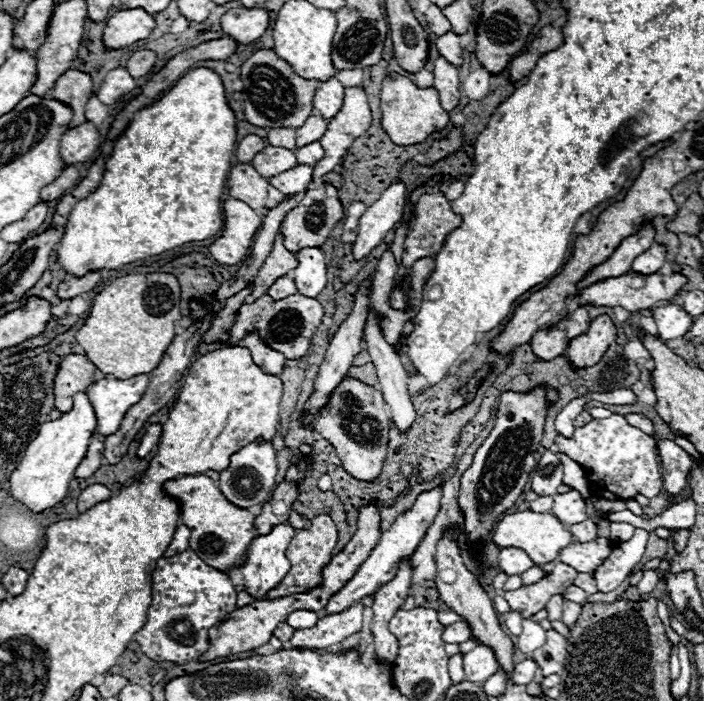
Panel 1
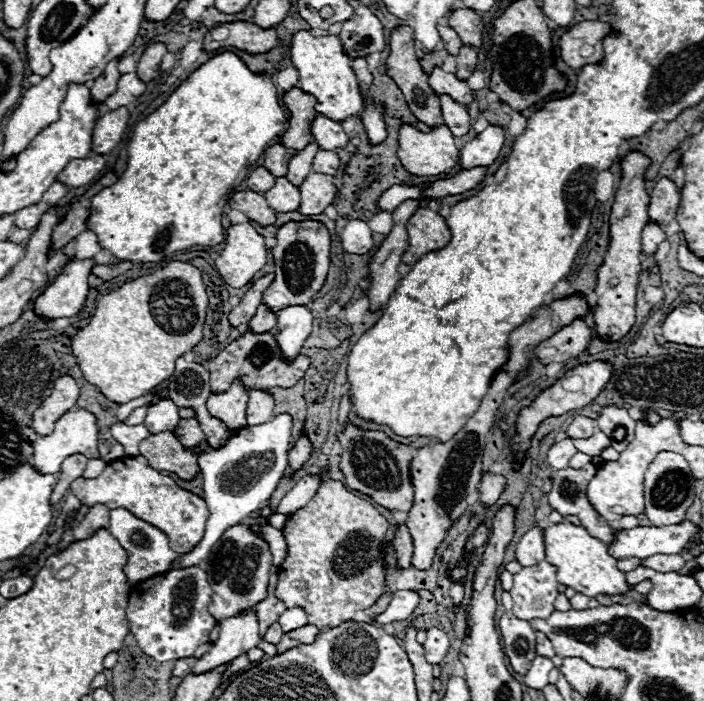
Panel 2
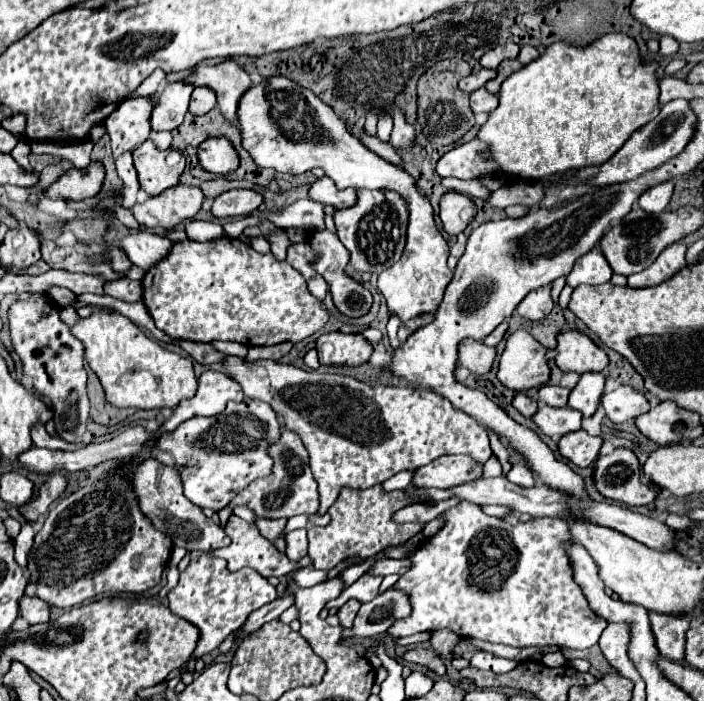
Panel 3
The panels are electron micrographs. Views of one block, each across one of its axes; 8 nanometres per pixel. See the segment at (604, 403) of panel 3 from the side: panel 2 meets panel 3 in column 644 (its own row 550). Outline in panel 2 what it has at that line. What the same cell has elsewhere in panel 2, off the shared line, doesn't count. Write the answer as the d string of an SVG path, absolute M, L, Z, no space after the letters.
M400 526L394 534L394 540L392 540L392 546L396 550L396 556L398 556L398 566L400 568L410 568L410 558L412 558L412 538L406 530L406 526Z

